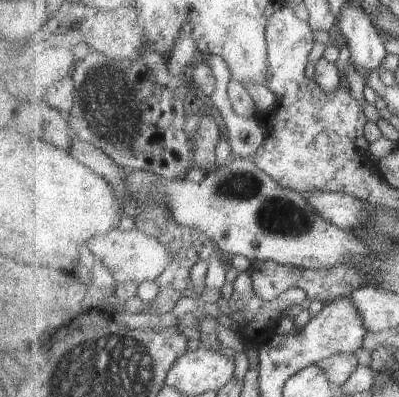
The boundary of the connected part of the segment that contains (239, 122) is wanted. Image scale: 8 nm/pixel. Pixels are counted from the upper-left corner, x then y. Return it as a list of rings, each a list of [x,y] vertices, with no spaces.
[[[221,92],[214,96],[213,105],[219,109],[225,123],[232,156],[249,159],[267,136],[264,127],[257,123],[255,117],[246,118],[235,113],[232,101]]]

